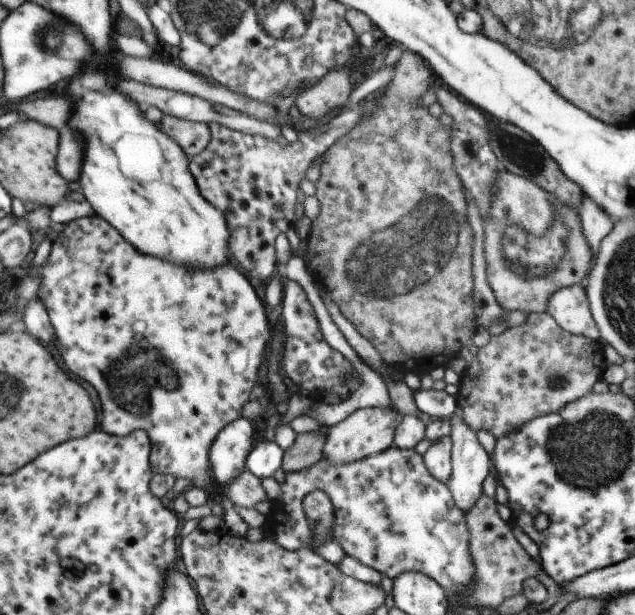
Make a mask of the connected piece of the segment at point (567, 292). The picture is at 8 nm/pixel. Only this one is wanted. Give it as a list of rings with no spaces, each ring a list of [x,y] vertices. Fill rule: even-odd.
[[[583,284],[558,288],[552,292],[545,313],[554,318],[555,324],[565,332],[591,340],[599,338],[598,326],[591,316],[590,302]]]

